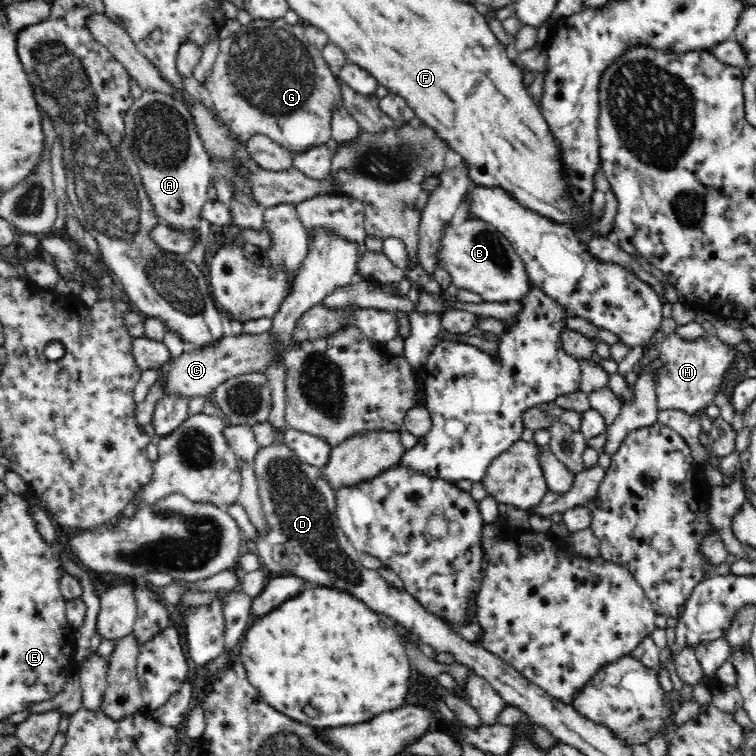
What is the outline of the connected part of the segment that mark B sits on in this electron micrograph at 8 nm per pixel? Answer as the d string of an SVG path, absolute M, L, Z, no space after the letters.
M465 219L460 224L450 222L437 257L458 289L480 294L485 302L521 302L534 288L514 245L494 225L480 219Z

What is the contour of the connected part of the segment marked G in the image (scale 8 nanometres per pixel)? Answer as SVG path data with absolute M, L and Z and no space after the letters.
M253 19L250 23L242 24L238 32L234 32L228 38L224 38L220 42L220 52L213 63L213 69L207 76L207 81L203 83L204 87L212 97L215 109L221 118L221 121L230 128L230 132L237 135L237 138L243 144L248 138L254 135L264 135L271 138L274 142L282 145L287 151L294 151L296 153L304 152L309 148L325 145L330 137L331 126L334 113L337 110L345 108L345 100L342 97L342 82L337 76L336 69L330 67L323 58L322 51L318 47L310 44L306 39L306 32L304 24L292 25L286 22L284 19L264 20L264 19Z

